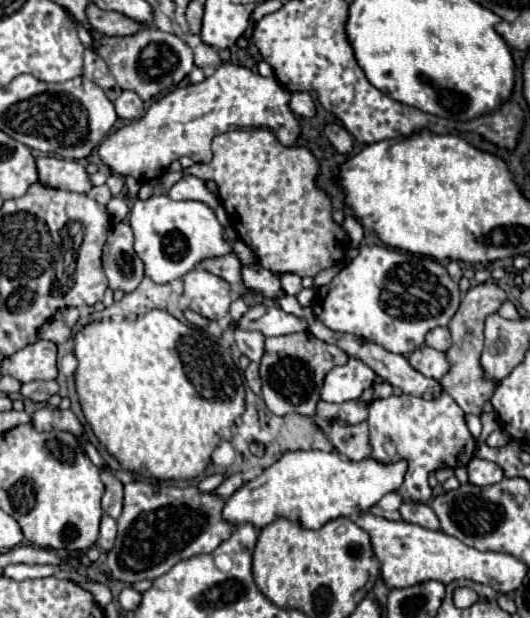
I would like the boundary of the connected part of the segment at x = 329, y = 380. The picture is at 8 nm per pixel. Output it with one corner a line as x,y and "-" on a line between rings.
350,358
344,366
332,368
322,386
322,400
326,402
346,402
360,398
364,390
372,388
376,374
372,368
362,364
356,358

